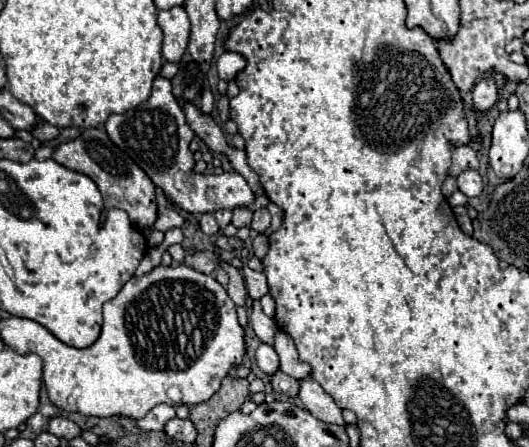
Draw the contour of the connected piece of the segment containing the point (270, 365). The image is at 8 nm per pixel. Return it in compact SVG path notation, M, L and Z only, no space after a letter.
M260 345L258 351L256 351L256 361L258 361L258 367L266 373L266 375L272 375L276 369L278 369L278 355L274 351L274 347L270 345Z

